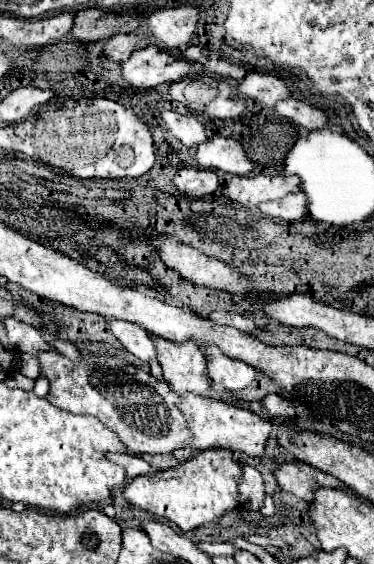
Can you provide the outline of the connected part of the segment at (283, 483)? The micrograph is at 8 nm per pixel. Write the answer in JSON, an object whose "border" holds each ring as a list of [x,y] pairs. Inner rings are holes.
{"border":[[[290,461],[290,463],[282,463],[276,471],[276,481],[280,485],[280,489],[294,493],[300,499],[310,501],[312,493],[316,487],[344,487],[342,481],[338,481],[336,477],[322,473],[302,461]]]}

